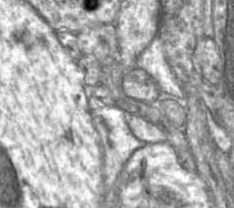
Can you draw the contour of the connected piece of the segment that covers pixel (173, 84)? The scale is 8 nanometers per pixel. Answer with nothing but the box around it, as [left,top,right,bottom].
[136,34,184,99]

